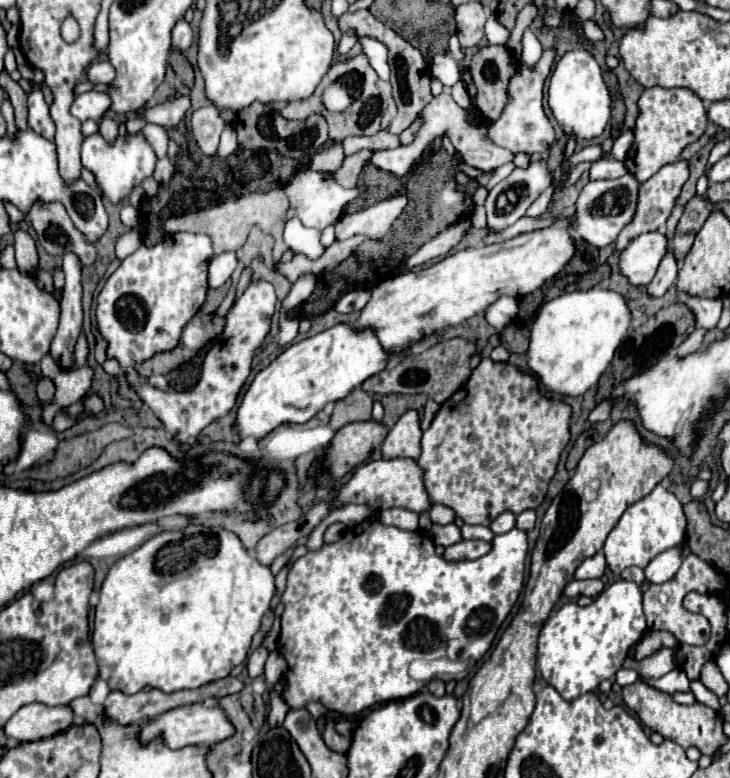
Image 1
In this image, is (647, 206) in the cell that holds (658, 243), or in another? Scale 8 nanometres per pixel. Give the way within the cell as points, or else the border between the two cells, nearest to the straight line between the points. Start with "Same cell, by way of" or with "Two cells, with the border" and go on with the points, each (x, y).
Two cells, with the border (620, 251), (626, 248), (629, 241), (633, 240), (636, 236), (664, 229)

